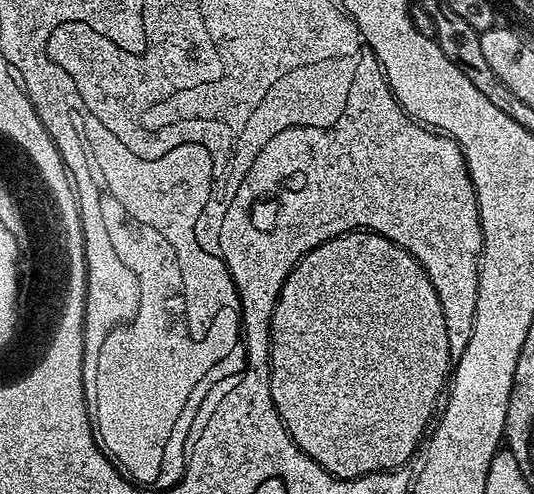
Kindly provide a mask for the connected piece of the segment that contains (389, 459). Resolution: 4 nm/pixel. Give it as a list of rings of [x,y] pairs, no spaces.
[[[353,230],[350,234],[339,234],[336,238],[331,238],[328,242],[323,242],[317,248],[313,248],[289,272],[271,317],[271,395],[273,404],[294,442],[314,462],[321,464],[321,468],[325,468],[335,477],[361,478],[365,474],[378,474],[385,470],[406,467],[407,461],[414,456],[415,449],[417,449],[417,454],[432,425],[433,415],[436,413],[441,402],[441,395],[448,385],[449,371],[452,366],[449,336],[445,332],[445,316],[441,308],[441,300],[435,291],[435,285],[429,280],[425,268],[421,268],[421,264],[412,254],[405,248],[401,248],[396,242],[389,241],[383,234],[376,234],[369,230]]]

